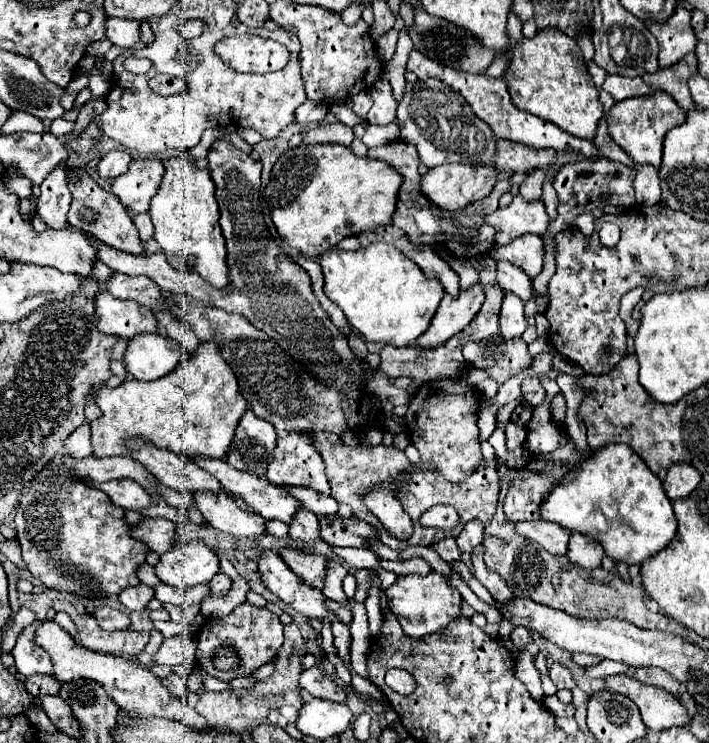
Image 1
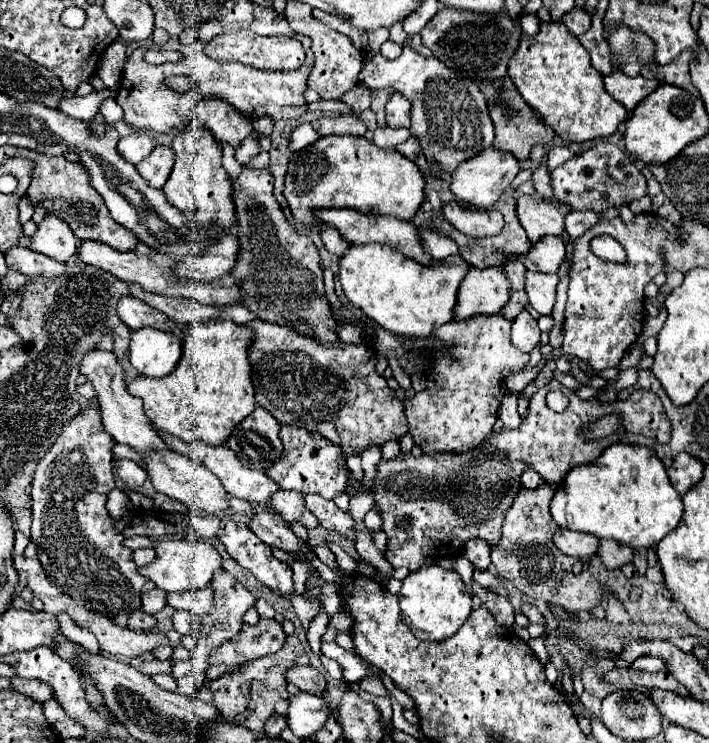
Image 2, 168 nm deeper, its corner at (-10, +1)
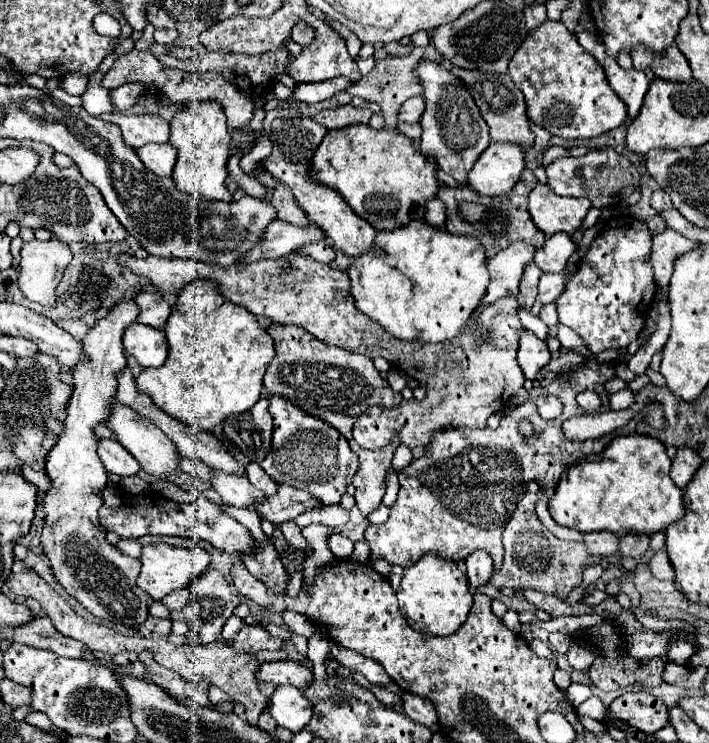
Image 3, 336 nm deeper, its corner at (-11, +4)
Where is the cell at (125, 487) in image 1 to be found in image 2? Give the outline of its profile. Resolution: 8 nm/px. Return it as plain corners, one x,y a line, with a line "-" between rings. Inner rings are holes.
117,460
115,470
117,470
117,476
123,480
123,484
131,490
141,488
147,480
147,472
131,460

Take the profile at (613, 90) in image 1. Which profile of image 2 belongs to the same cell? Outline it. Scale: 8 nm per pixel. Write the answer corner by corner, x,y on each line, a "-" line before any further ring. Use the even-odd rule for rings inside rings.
615,70
609,76
605,76
605,88
617,102
621,102
631,112
645,96
649,96
653,90
659,88
659,80
655,80
655,78
649,80
643,76
631,78
631,76

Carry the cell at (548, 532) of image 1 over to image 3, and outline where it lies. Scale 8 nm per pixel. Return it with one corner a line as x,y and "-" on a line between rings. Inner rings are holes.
584,533
588,553
598,557
610,557
620,549
620,539
614,533

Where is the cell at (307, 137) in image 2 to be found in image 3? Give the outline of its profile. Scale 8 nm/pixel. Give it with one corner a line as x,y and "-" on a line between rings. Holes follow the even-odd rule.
294,117
294,119
274,119
272,121
272,129
270,129
270,141
272,141
272,153
270,157
266,157
264,161
260,161
260,165
282,185
286,185
292,195
296,205
306,213
306,217
310,221
314,221
328,237
332,237
334,245
344,251
346,255
354,255
360,257
364,255
376,237
376,229
366,223
364,219
360,219
348,205
346,201
340,197
340,193
336,193
334,189
328,189
324,185
318,185
318,181
310,179
310,163
312,157
318,149
318,145
322,143
324,135
328,131
324,129
324,125
312,121
310,117

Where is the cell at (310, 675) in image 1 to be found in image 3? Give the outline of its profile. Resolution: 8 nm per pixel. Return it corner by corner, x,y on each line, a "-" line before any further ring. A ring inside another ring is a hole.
272,661
272,663
262,663
262,667
256,671
256,679
272,685
288,683
298,689
304,689
312,679
312,671
298,665
296,661

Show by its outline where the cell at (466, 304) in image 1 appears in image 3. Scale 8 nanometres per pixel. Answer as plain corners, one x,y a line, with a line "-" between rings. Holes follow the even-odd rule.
516,241
508,249
500,251
496,257
492,257
488,261
490,287
488,287
482,303
494,303
500,297
516,295
522,273
526,269
526,265
532,263
534,253
536,253
534,245
528,245
526,241

